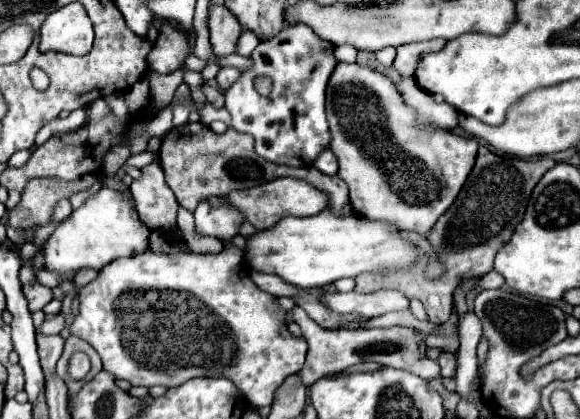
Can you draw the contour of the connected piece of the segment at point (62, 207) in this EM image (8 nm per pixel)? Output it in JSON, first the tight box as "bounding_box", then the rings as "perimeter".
{"bounding_box":[50,200,72,224],"perimeter":[[[60,200],[56,206],[54,206],[54,212],[52,212],[52,218],[50,218],[50,224],[58,224],[62,222],[64,218],[68,218],[72,212],[72,206],[68,200]]]}

